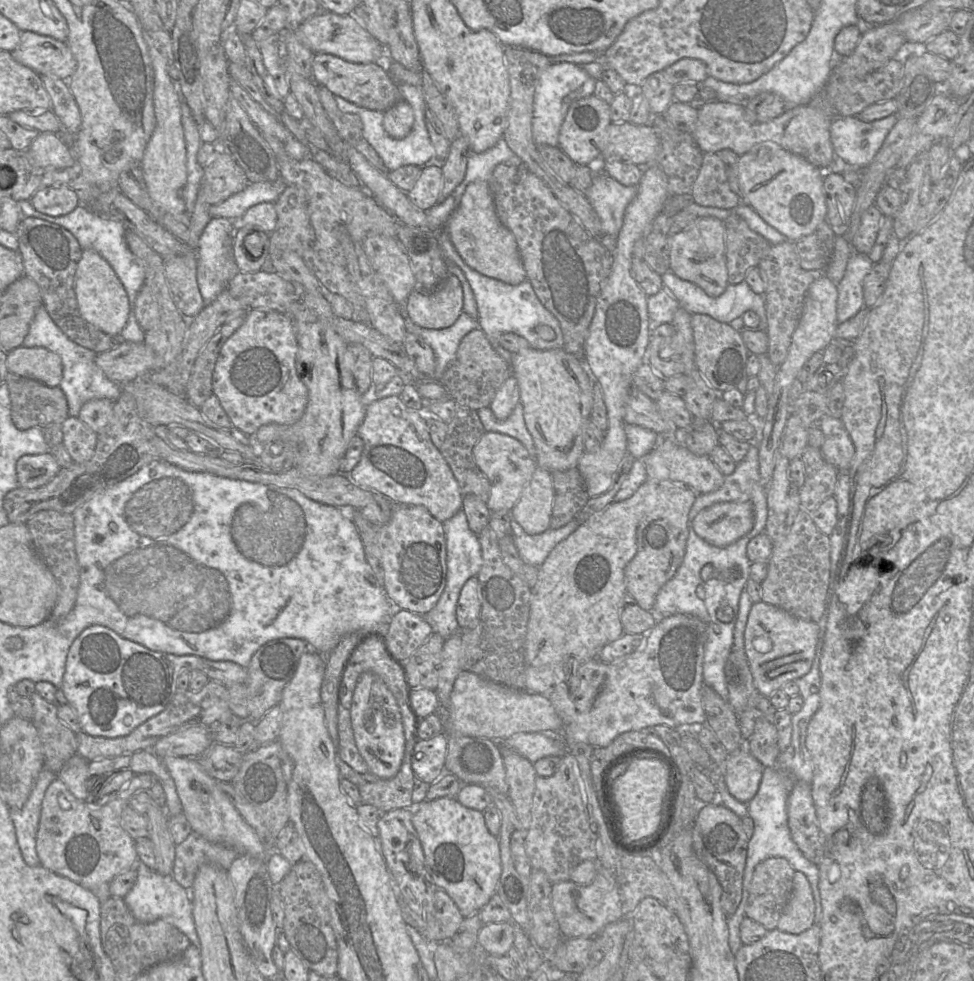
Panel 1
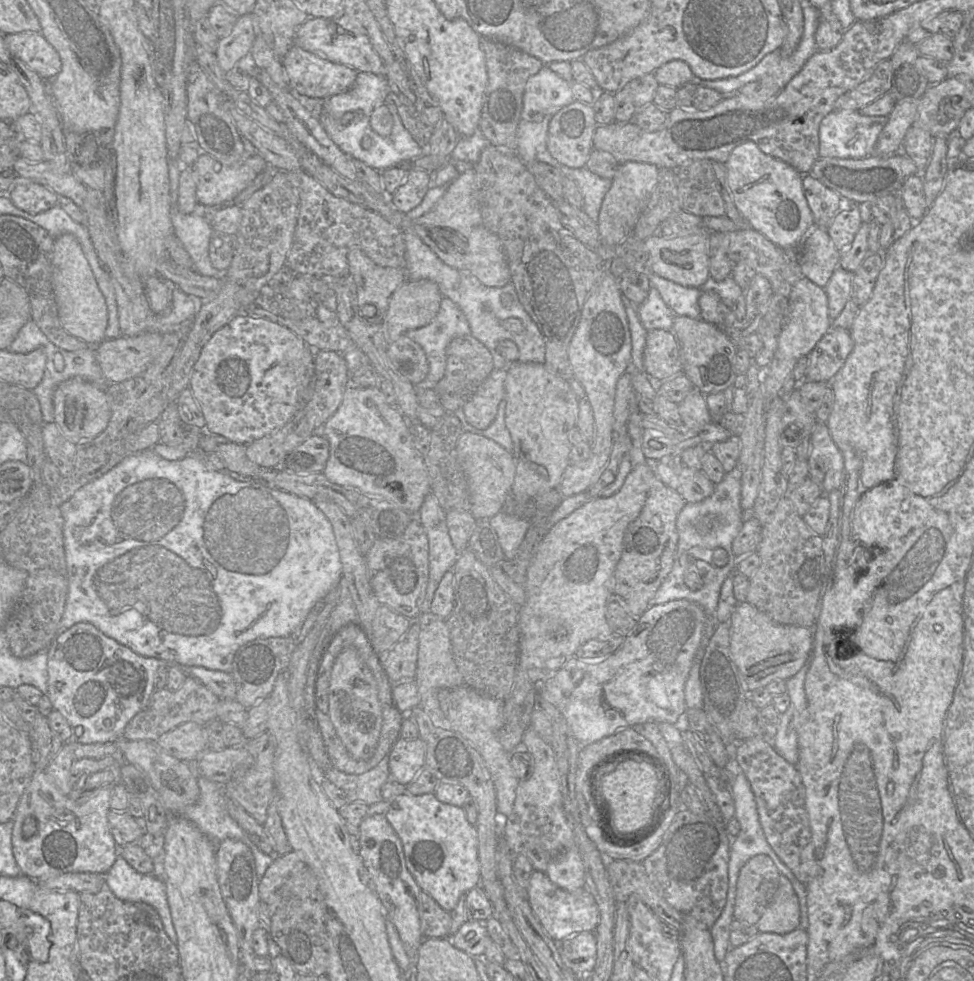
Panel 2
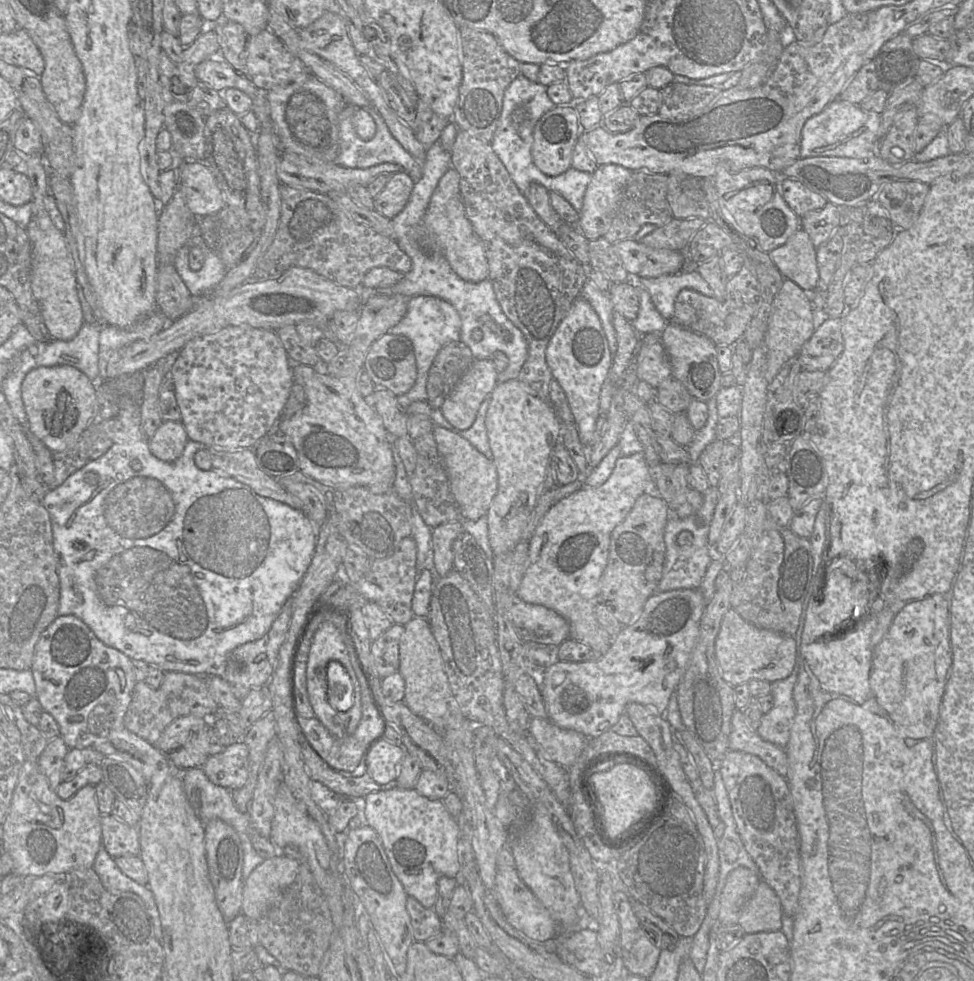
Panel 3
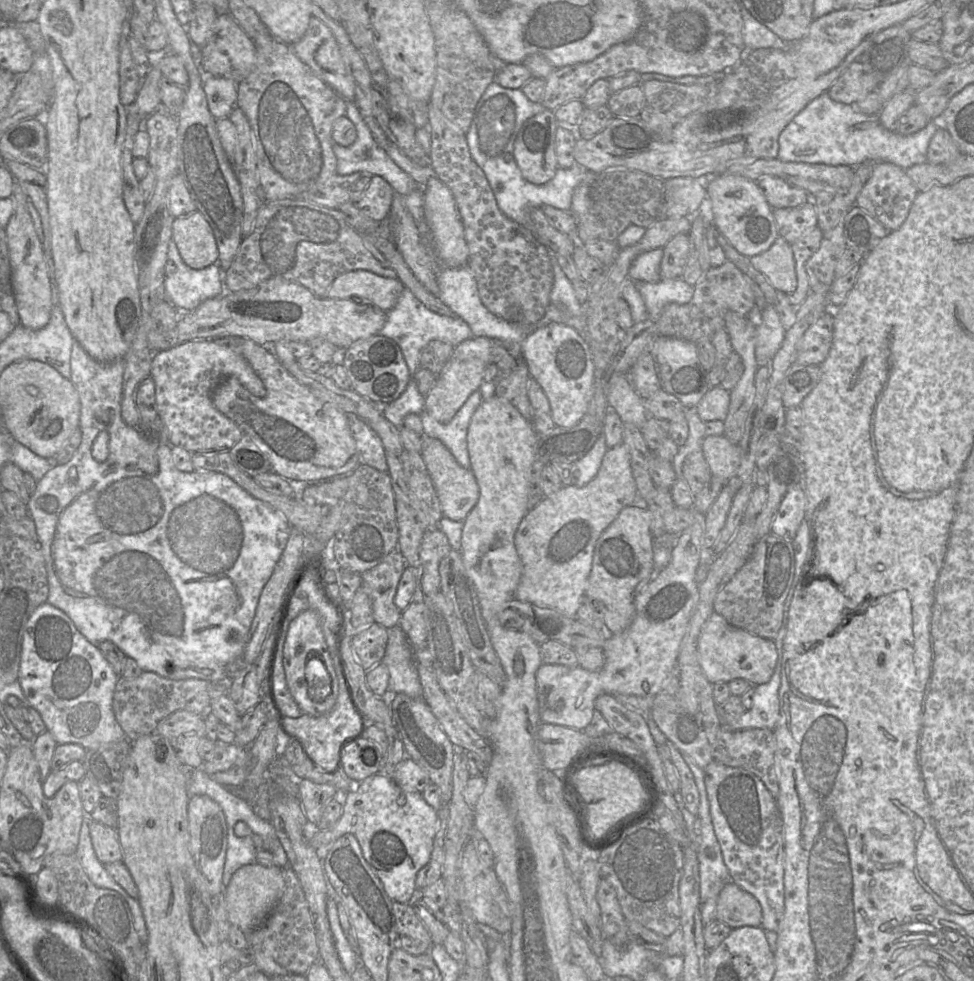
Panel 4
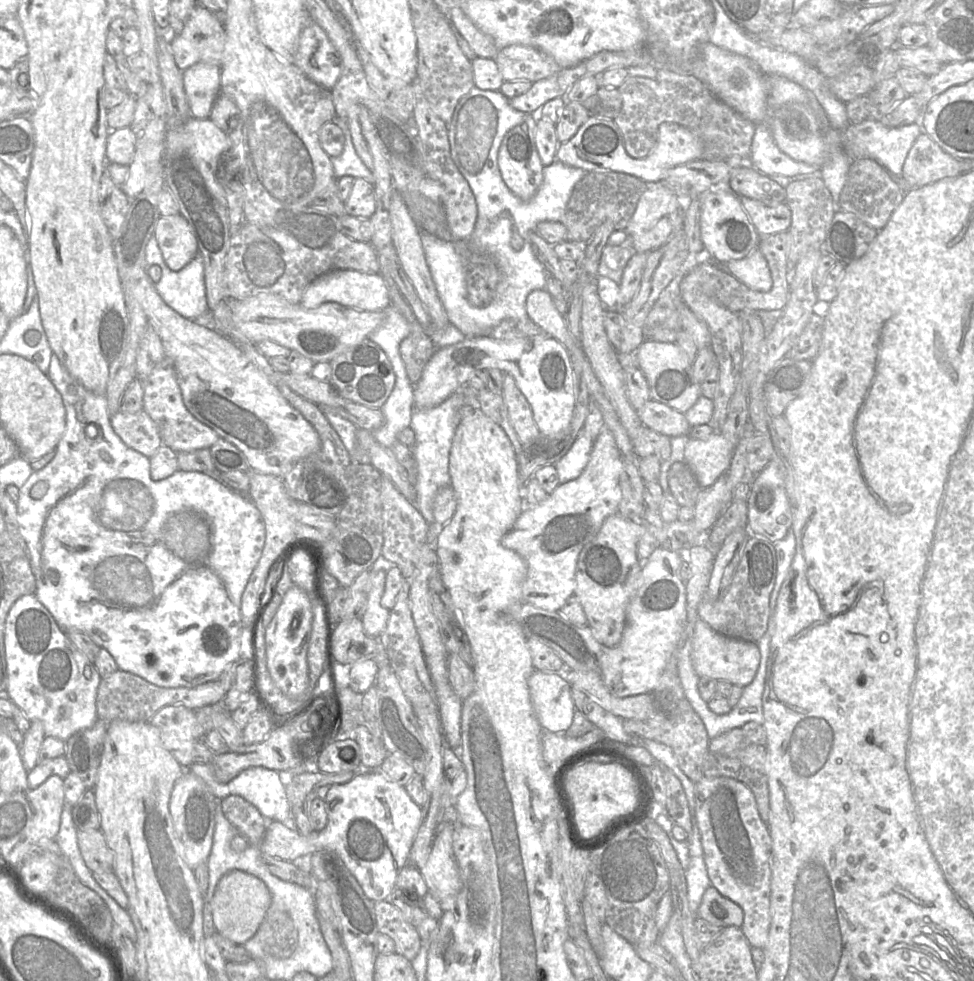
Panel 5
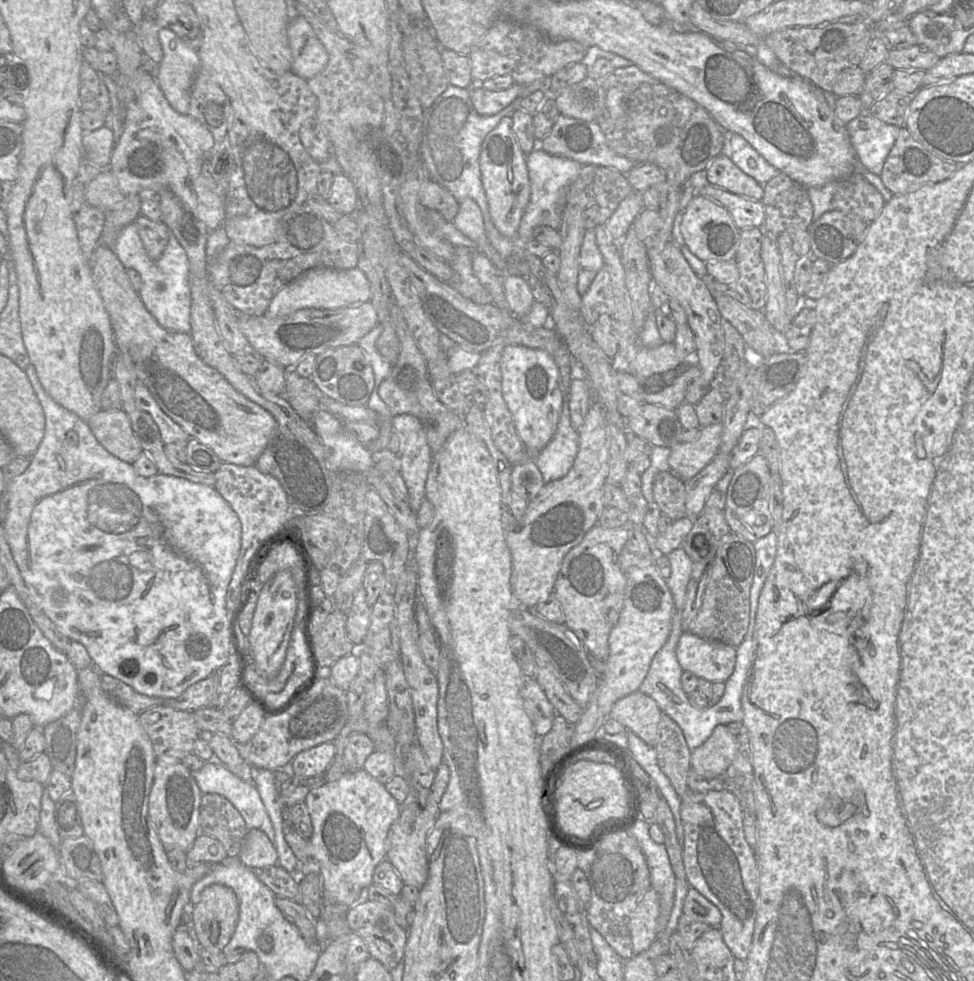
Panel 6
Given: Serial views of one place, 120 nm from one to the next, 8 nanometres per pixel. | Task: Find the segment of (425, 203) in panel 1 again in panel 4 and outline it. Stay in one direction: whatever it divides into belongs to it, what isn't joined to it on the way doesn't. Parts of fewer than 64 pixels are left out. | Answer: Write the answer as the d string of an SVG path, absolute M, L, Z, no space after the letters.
M372 176L356 207L367 217L382 221L391 211L395 192L391 185L380 176Z

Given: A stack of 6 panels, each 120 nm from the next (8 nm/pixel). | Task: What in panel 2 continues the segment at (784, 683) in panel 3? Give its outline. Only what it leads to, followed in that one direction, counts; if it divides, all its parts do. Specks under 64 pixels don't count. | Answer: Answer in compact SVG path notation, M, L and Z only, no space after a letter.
M810 654L800 671L785 680L790 705L780 714L777 733L770 740L775 750L792 765L796 765L799 759L798 731L806 720L807 698L804 682L811 660Z

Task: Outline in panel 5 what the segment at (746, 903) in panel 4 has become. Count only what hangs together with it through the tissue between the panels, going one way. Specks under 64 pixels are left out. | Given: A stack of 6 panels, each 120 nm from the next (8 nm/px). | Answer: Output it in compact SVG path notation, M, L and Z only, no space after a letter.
M712 886L704 892L695 914L697 918L719 927L741 927L744 920L742 908Z

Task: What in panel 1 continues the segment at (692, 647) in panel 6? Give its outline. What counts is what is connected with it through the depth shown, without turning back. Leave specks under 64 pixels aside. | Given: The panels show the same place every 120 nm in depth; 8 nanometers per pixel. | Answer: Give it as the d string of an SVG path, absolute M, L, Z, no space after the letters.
M754 602L749 610L744 629L744 649L755 688L770 697L782 686L807 674L816 656L820 633L817 622L795 617L766 602Z

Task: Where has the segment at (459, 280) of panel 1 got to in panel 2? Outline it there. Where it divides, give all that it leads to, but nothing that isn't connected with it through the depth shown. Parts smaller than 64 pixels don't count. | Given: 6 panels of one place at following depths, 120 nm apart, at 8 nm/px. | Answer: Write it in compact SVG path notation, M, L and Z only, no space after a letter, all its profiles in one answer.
M407 280L392 294L385 316L390 342L409 330L429 324L437 315L444 297L436 283Z

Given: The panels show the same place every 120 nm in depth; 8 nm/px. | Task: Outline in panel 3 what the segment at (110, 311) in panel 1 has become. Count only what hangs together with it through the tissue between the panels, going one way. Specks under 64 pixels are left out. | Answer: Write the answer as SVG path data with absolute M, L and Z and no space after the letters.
M38 211L25 229L32 247L32 292L39 303L44 323L54 339L71 340L85 323L78 284L84 288L88 283L87 275L78 260L77 251L71 252L63 232L54 225L46 211Z

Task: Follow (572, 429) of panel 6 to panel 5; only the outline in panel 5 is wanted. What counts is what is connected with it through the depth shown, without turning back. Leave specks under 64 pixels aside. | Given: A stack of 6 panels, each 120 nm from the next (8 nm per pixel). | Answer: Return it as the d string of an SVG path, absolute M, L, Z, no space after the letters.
M579 436L570 450L554 464L560 483L575 480L584 471L593 448L594 439Z

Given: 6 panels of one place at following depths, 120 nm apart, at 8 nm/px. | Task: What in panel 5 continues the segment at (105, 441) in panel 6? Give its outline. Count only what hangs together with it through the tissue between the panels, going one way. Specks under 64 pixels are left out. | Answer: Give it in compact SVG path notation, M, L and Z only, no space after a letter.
M144 411L132 414L117 412L111 415L111 426L131 449L151 457L163 446L158 427Z

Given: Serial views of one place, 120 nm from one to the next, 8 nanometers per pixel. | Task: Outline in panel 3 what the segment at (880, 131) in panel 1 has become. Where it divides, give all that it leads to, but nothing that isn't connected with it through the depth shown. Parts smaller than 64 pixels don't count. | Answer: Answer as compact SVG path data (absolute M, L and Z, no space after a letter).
M836 99L821 112L810 117L801 133L800 156L836 156L847 158L865 158L875 154L880 141L881 114L866 111L858 104Z

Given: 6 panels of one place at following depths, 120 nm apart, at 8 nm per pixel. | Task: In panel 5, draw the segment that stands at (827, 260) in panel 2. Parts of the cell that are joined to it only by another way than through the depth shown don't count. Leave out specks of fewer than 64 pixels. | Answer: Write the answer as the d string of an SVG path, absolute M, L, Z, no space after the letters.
M758 248L741 259L729 260L725 265L718 264L753 290L768 291L773 285L767 260Z

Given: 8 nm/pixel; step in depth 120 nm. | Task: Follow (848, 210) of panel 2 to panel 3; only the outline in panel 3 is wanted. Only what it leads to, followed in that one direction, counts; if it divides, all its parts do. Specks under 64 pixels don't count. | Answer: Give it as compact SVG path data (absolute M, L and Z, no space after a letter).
M827 203L822 209L814 210L800 217L800 228L810 236L813 244L819 247L838 228L841 221L841 208Z

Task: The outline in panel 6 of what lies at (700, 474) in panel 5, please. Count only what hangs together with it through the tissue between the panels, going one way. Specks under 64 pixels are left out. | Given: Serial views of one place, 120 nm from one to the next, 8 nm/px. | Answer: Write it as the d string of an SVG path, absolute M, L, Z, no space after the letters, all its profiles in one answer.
M721 424L700 428L698 438L689 443L677 443L668 459L670 470L687 481L701 472L720 450L723 435Z

